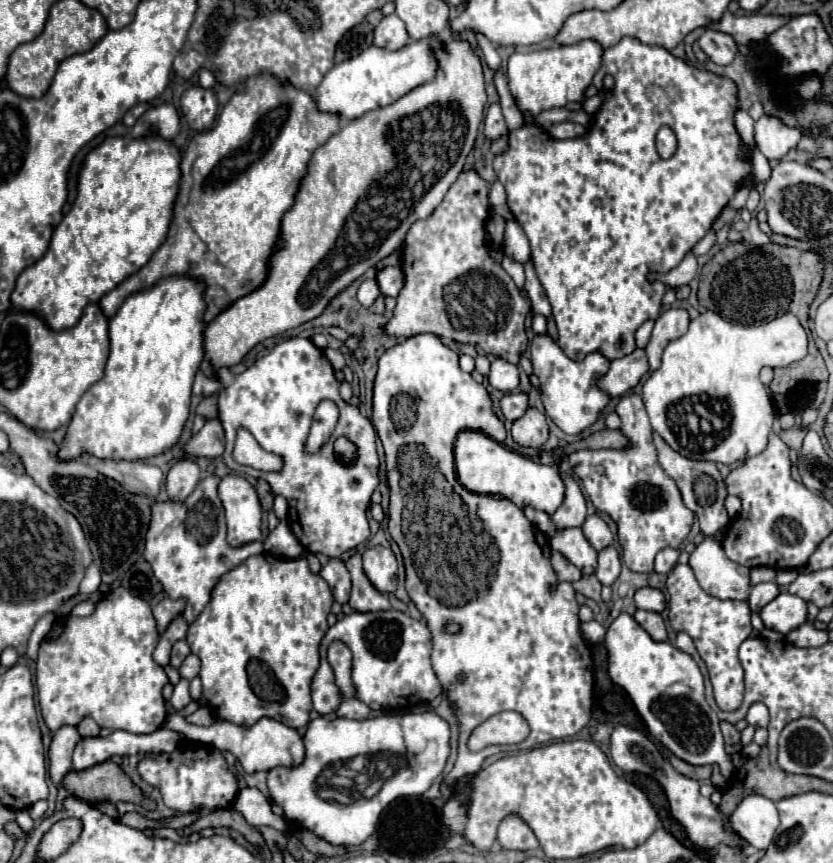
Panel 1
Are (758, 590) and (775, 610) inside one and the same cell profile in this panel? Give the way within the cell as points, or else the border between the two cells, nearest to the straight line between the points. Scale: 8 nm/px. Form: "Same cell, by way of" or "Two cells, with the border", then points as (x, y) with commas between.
Two cells, with the border (759, 612), (764, 605), (776, 599), (783, 589)

